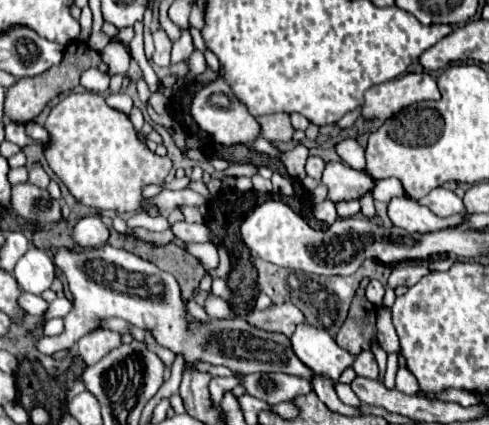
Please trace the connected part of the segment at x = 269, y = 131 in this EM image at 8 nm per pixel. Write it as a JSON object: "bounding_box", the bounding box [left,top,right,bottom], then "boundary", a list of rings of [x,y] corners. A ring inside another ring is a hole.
{"bounding_box":[260,114,294,142],"boundary":[[[270,114],[270,116],[260,116],[260,136],[266,138],[268,142],[290,142],[294,128],[290,124],[288,114]]]}

